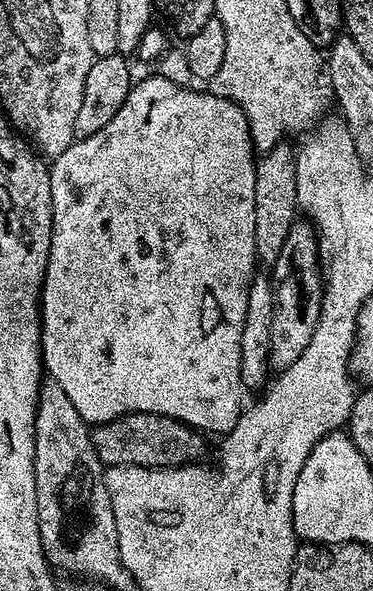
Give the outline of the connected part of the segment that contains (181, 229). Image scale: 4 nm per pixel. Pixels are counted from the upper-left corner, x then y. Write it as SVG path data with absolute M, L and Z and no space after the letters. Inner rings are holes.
M161 75L146 77L142 85L134 83L130 86L130 93L124 99L123 105L116 115L112 116L111 122L94 135L88 135L87 138L76 139L69 147L58 157L53 158L49 166L50 186L52 187L52 243L50 244L50 254L48 255L48 267L44 275L42 284L42 364L49 380L60 383L60 388L68 394L68 399L72 399L72 407L80 411L83 421L87 426L93 427L103 425L117 417L123 417L129 413L155 413L171 417L181 421L183 425L189 425L195 431L201 431L203 434L218 433L225 435L236 423L240 412L238 405L238 389L242 385L242 372L240 371L240 331L244 331L244 311L248 311L248 287L250 281L256 275L256 242L255 242L255 184L256 184L256 150L250 142L250 128L246 122L244 111L235 101L228 97L219 97L213 91L201 93L198 89L192 89L185 84L178 84L172 79L164 78Z

